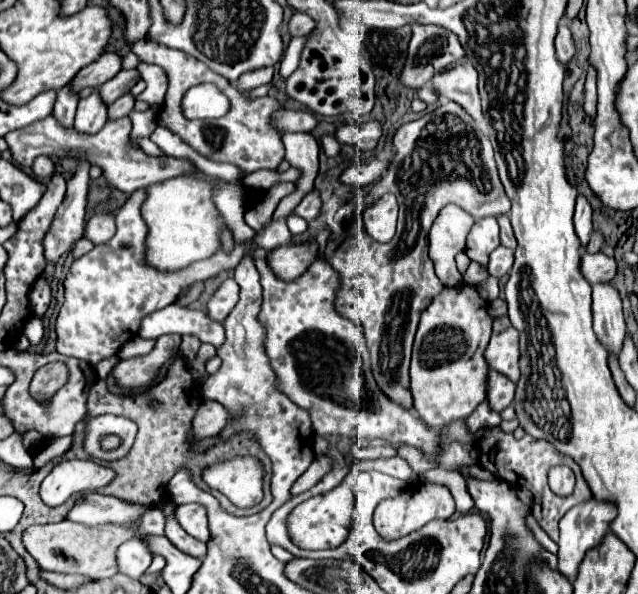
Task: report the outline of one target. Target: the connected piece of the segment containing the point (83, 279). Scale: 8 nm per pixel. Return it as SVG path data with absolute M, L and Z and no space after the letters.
M144 189L134 191L126 205L116 213L116 235L108 243L96 245L90 253L72 263L64 279L64 303L56 317L56 351L60 355L84 359L92 365L102 359L110 359L126 341L138 335L142 317L172 305L186 285L206 281L212 275L236 267L244 253L248 253L246 245L236 245L232 253L224 253L220 249L214 257L194 263L178 273L162 273L146 267L146 223L140 215L144 197Z

